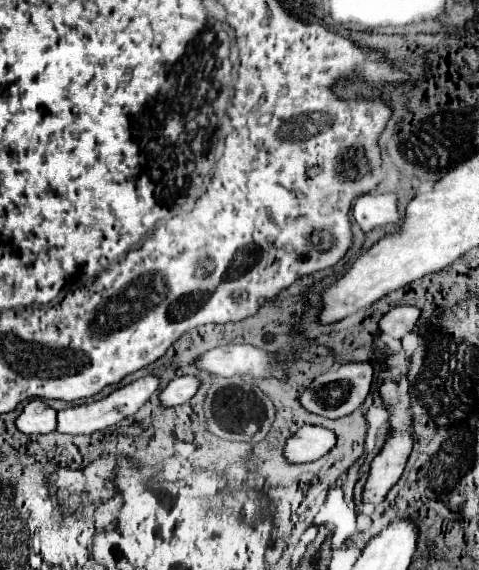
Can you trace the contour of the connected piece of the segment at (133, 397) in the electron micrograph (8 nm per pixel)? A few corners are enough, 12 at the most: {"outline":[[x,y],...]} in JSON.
{"outline":[[146,375],[106,399],[58,411],[58,431],[104,431],[158,391]]}

